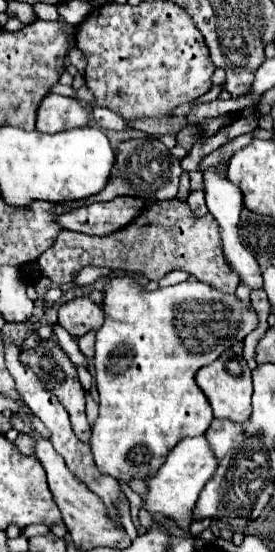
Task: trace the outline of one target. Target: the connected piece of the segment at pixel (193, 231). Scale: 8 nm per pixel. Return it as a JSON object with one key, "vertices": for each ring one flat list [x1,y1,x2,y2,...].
{"vertices":[[178,199,150,201,132,225,106,237,88,237,74,231,60,231,56,245,42,253,37,263,48,279,60,285,74,281,78,271,86,265,108,267,112,271,130,271,152,281,160,281,174,269,184,269,196,279,216,289,224,289,226,293,234,293,240,283,238,273,224,257,216,219,212,219,210,213,196,217,190,207]]}

